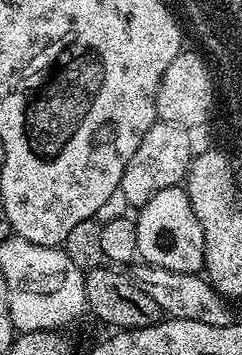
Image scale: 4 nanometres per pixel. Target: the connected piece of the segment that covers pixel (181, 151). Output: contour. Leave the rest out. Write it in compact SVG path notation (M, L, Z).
M157 120L146 132L146 136L142 136L142 144L138 144L138 152L130 156L130 164L126 164L120 181L119 189L126 196L129 207L142 207L146 200L150 200L150 196L162 192L162 188L179 186L185 181L194 157L192 138L188 134L191 133L183 126Z

